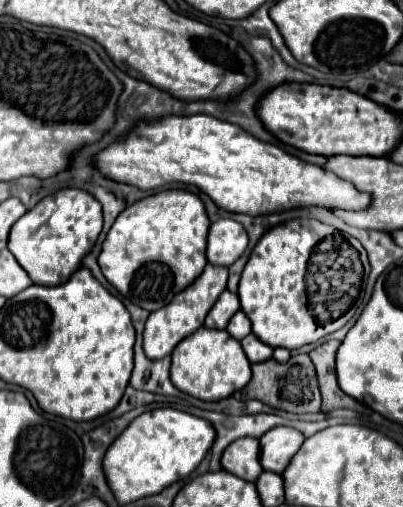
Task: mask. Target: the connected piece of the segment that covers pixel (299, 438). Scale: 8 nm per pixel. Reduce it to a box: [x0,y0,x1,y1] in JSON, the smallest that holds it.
[261,427,305,473]

